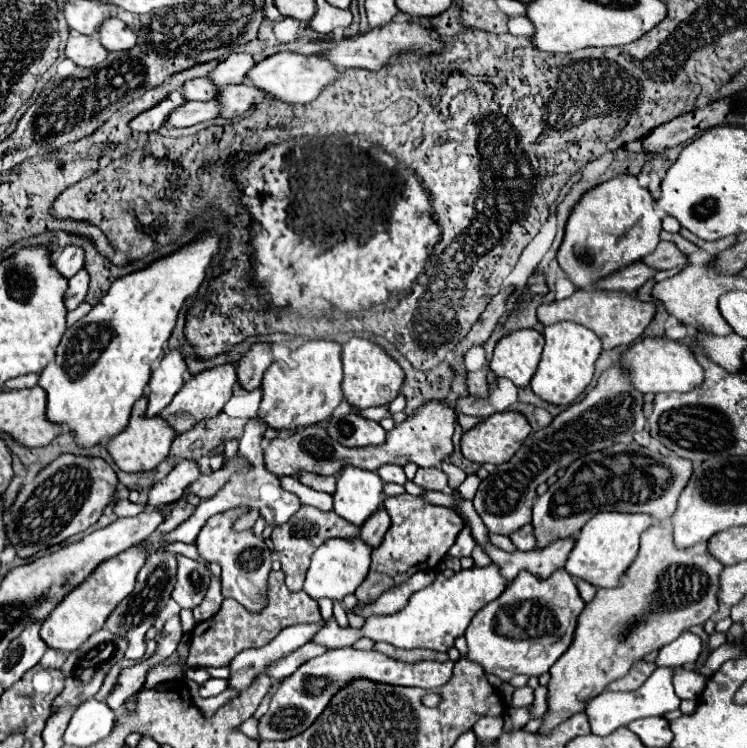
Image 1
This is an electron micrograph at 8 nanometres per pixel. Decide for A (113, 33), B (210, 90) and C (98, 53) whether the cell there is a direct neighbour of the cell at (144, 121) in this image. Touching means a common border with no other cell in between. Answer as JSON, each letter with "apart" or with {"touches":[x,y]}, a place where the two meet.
{"A":"apart","B":{"touches":[183,95]},"C":"apart"}

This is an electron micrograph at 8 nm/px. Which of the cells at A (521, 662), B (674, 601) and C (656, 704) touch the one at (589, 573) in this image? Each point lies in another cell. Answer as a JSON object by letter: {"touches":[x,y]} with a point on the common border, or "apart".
{"A":{"touches":[569,573]},"B":{"touches":[632,563]},"C":"apart"}

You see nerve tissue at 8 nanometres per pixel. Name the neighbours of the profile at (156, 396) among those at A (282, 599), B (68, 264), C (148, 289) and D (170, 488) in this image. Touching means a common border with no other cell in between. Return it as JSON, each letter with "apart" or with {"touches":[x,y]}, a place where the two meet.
{"A":"apart","B":"apart","C":{"touches":[147,383]},"D":"apart"}

